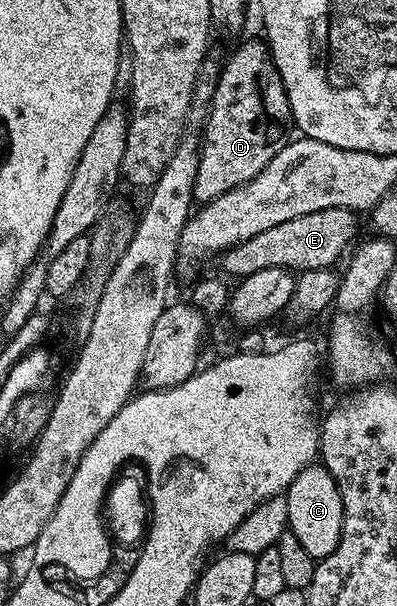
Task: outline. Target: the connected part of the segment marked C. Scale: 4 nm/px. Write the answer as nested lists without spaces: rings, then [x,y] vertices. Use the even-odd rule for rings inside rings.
[[[313,462],[303,468],[288,487],[288,528],[298,542],[302,542],[302,550],[319,562],[333,552],[340,541],[342,530],[342,494],[338,494],[338,486],[328,469]]]

